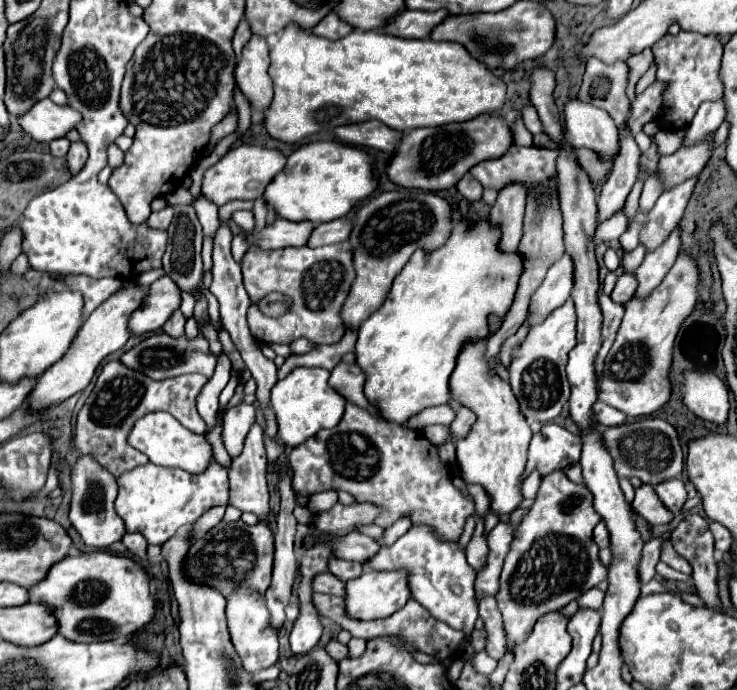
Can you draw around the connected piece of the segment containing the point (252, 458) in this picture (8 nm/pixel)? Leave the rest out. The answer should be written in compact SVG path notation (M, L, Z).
M260 424L252 426L252 430L246 436L244 442L244 450L240 456L232 458L230 464L230 498L228 504L236 506L242 512L254 512L256 516L260 516L262 522L266 520L266 512L268 512L268 486L266 486L266 450L264 450L264 440L262 440L262 428Z

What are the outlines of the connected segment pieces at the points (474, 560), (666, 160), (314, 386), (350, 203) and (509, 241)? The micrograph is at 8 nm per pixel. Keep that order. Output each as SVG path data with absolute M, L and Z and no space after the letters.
M476 516L476 528L474 528L474 534L466 548L468 564L472 564L472 568L480 570L486 554L488 554L488 548L486 548L486 536L484 536L484 516Z
M708 138L708 142L702 142L700 146L680 148L670 156L662 156L658 162L658 178L664 190L672 190L684 180L698 176L712 154L710 146L712 146L712 138Z
M294 368L284 380L276 382L270 390L270 408L276 416L278 424L278 436L290 446L298 446L306 442L310 436L314 436L318 430L334 428L346 406L346 398L340 396L330 384L328 384L328 370L322 368Z
M336 140L310 142L288 156L284 170L268 184L264 198L286 220L310 220L314 224L344 218L378 188L374 160L362 148Z
M520 184L506 186L500 190L496 204L490 210L488 220L500 226L498 248L502 252L516 252L522 238L522 222L526 208L526 190Z

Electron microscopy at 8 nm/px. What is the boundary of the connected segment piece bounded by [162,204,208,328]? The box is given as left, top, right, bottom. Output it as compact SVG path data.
M186 204L186 206L176 206L174 208L174 220L168 228L168 246L166 246L166 252L164 252L164 258L162 258L162 266L164 266L164 272L180 286L180 290L188 292L188 294L194 294L198 292L200 294L200 300L196 300L196 306L194 306L194 318L198 322L198 328L206 326L208 322L208 300L202 296L200 288L202 288L202 272L204 272L204 266L202 266L202 226L196 218L196 210L192 204Z

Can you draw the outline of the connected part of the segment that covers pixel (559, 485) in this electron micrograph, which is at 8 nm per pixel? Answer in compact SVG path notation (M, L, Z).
M556 470L542 478L534 504L522 516L520 524L514 530L514 540L510 544L510 552L504 558L500 592L496 594L498 610L504 620L508 648L524 642L524 638L528 638L528 634L532 632L534 622L542 614L564 608L568 602L576 600L582 592L596 588L602 580L606 580L608 568L604 564L600 564L598 546L592 540L592 530L598 522L600 522L600 516L596 514L596 510L592 506L592 494L584 484L570 482L562 470Z

